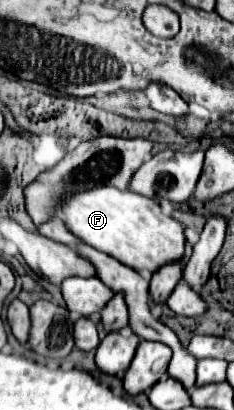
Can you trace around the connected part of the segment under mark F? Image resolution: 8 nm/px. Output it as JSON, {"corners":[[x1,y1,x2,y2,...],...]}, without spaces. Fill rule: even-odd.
{"corners":[[98,186,88,192,76,192,64,200,58,208,58,216,76,238,126,266,136,268,148,282,162,264,170,264,170,260,182,260,182,256,186,256,182,224,172,216,162,214,160,206,152,198,130,190]]}

